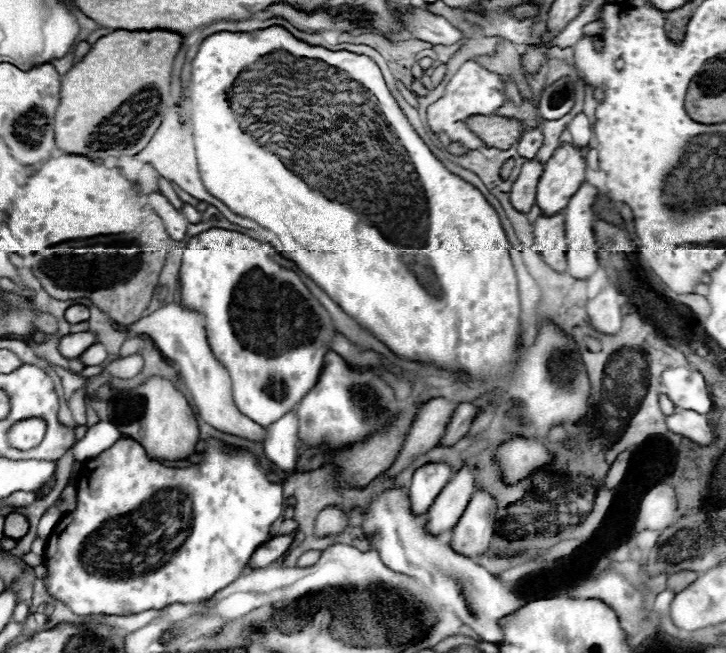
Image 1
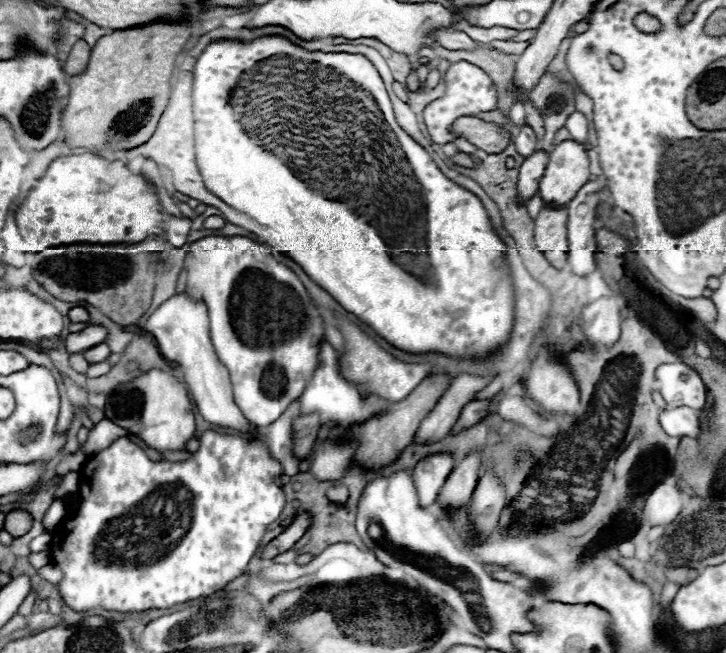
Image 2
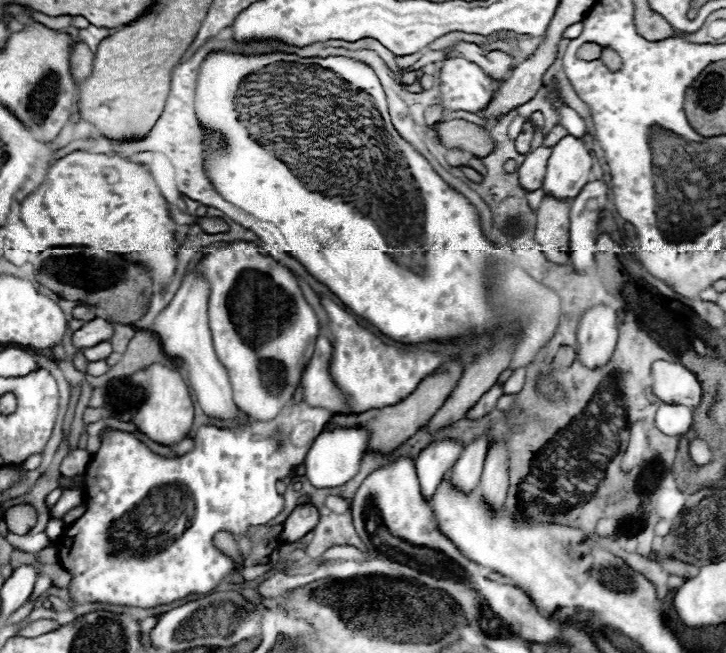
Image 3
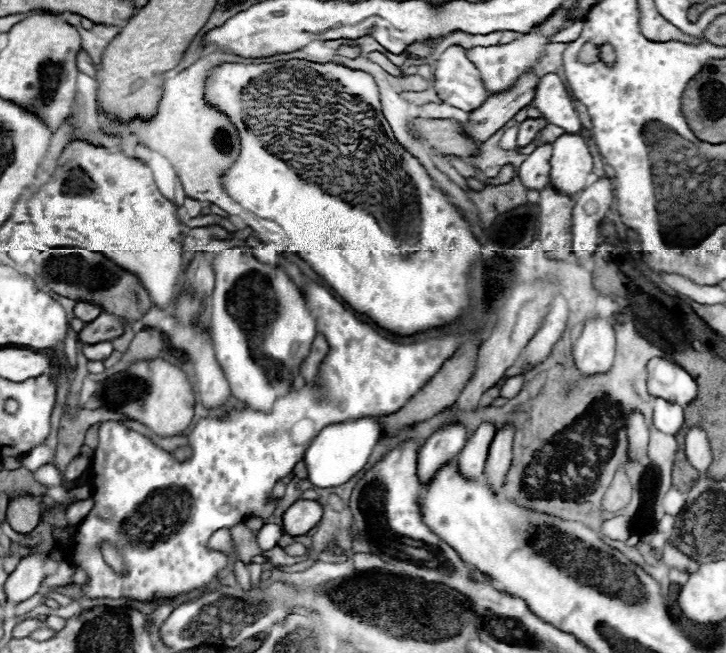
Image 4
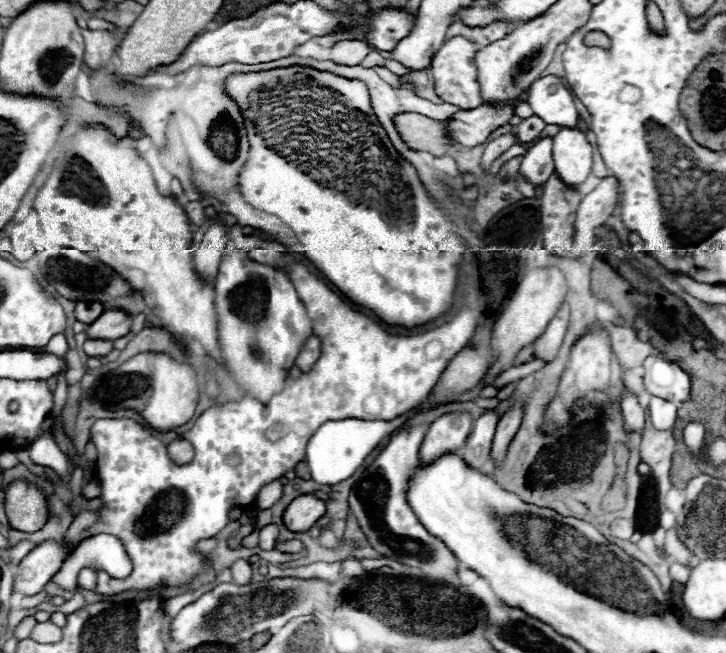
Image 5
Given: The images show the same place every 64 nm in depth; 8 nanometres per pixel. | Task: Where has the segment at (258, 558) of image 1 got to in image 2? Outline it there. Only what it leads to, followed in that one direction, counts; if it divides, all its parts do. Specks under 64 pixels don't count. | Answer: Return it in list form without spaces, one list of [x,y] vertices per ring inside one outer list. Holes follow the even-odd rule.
[[[304,514],[304,516],[296,516],[296,518],[292,520],[292,524],[264,548],[262,560],[274,560],[278,554],[290,550],[290,548],[302,538],[302,534],[306,532],[308,524],[310,524],[310,518],[308,518],[306,514]]]

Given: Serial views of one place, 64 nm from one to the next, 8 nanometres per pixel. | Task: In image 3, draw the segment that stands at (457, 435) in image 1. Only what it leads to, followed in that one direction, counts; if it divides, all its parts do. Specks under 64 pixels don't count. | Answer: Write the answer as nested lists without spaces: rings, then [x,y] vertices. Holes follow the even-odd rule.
[[[498,386],[490,388],[490,390],[466,412],[466,418],[468,418],[468,420],[478,420],[478,418],[486,416],[488,412],[492,412],[492,410],[496,408],[496,400],[498,400],[498,398],[500,398],[500,396],[498,396]]]

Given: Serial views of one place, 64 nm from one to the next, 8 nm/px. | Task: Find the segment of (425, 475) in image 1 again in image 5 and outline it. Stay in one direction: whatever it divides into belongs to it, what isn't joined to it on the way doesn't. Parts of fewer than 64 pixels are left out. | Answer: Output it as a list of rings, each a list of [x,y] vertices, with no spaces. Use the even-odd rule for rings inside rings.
[[[446,414],[438,418],[424,436],[424,442],[420,446],[420,462],[424,466],[430,466],[440,456],[462,448],[470,430],[472,420],[468,414]]]

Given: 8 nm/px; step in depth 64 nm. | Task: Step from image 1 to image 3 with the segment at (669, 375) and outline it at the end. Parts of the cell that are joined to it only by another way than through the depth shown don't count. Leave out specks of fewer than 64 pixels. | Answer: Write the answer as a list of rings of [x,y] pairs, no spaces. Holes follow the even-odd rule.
[[[654,362],[652,378],[652,390],[662,402],[696,408],[702,400],[702,386],[698,378],[680,362]]]

